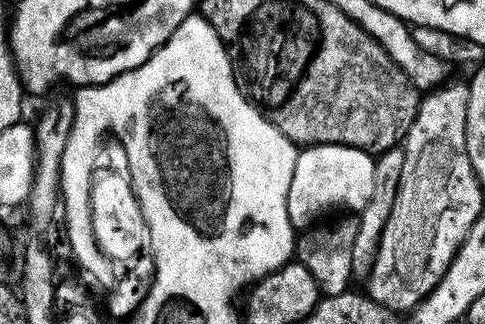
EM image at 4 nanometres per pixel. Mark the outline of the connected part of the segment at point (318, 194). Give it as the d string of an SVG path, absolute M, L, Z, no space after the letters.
M336 143L304 146L293 169L293 181L289 181L287 208L292 225L297 229L310 228L334 207L347 207L343 209L351 213L361 212L373 195L375 162L372 152L356 147Z

